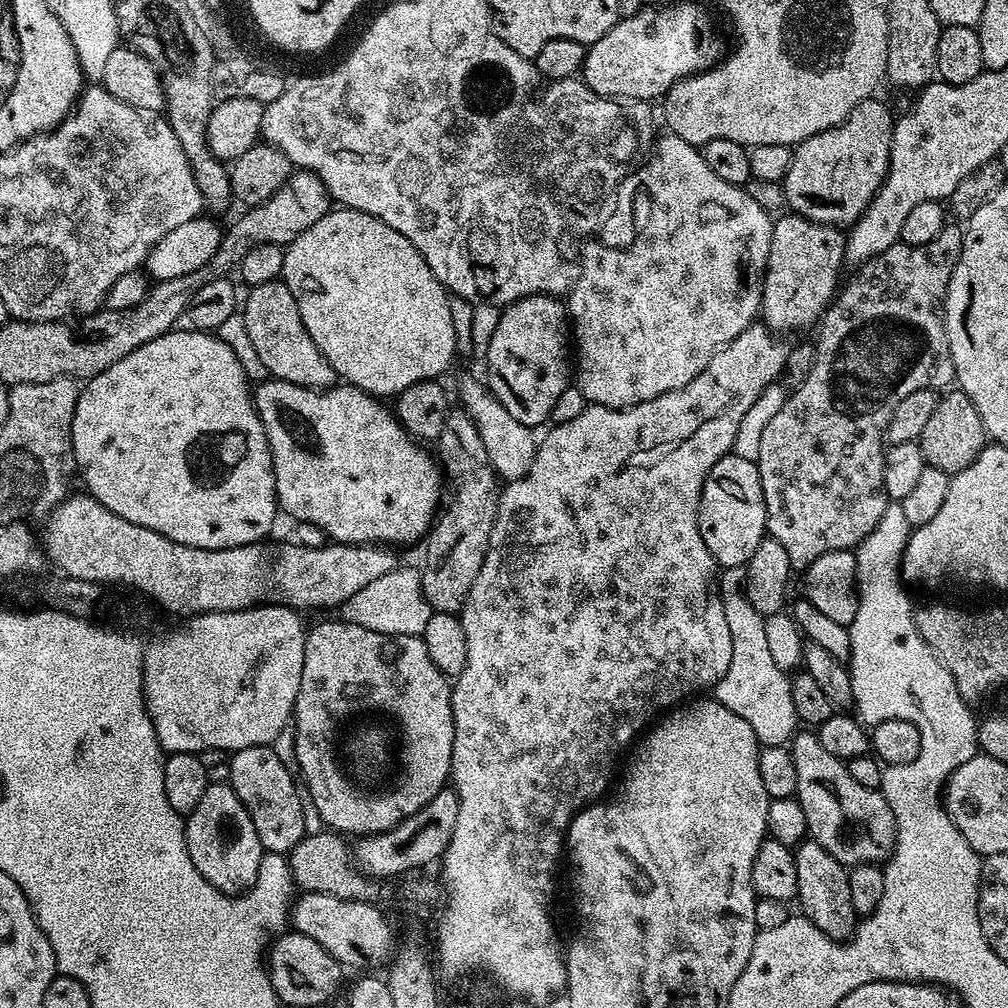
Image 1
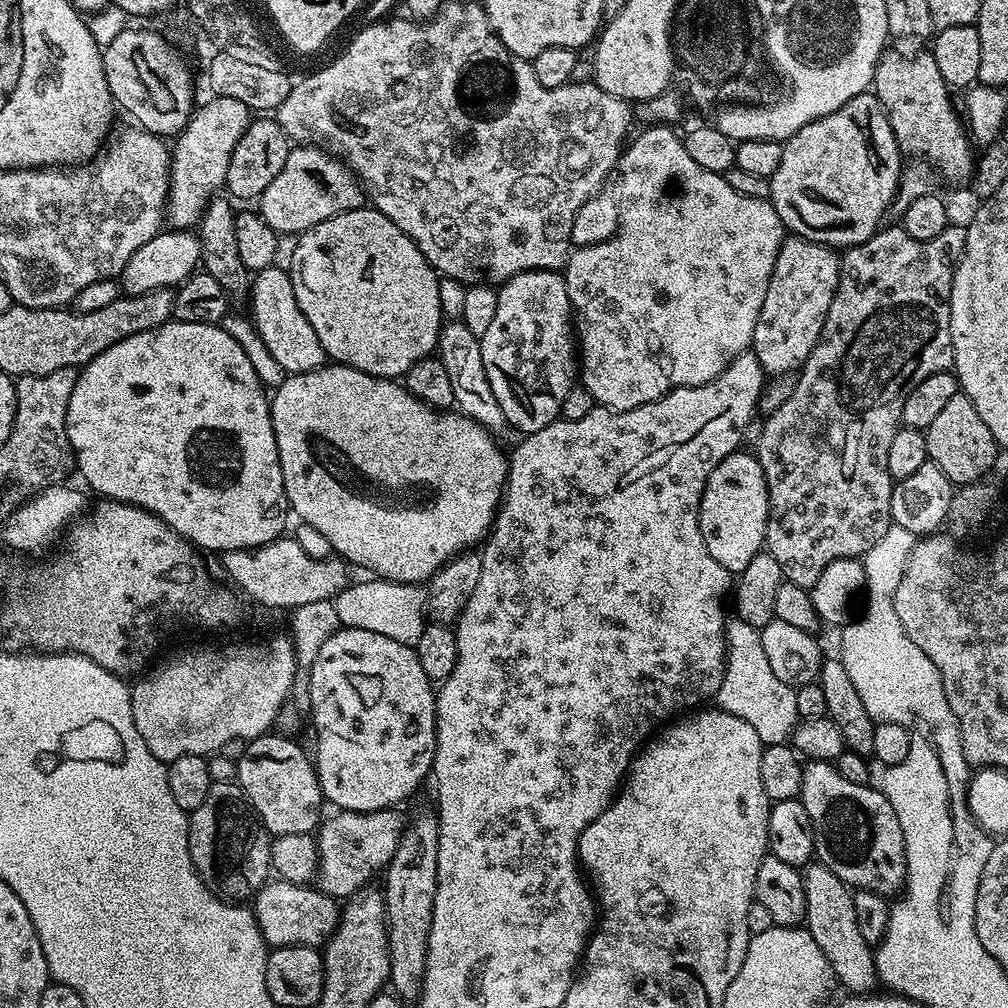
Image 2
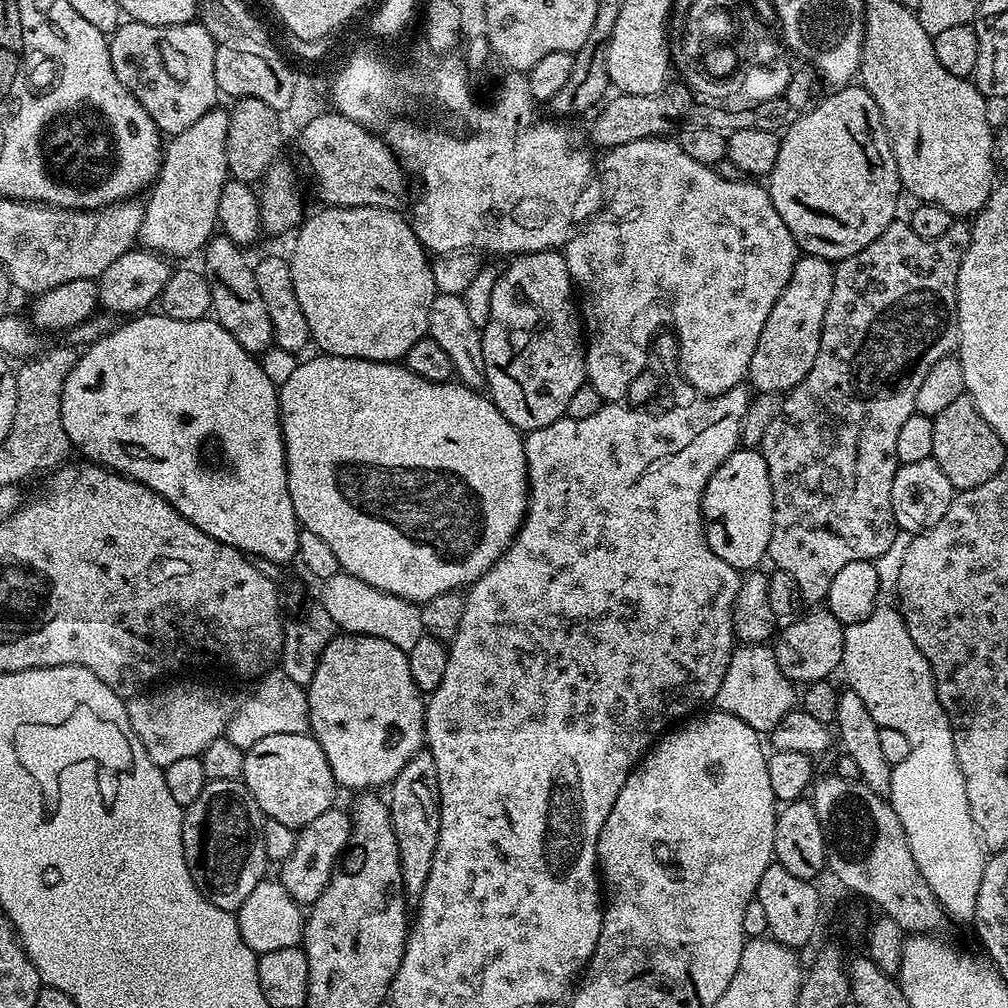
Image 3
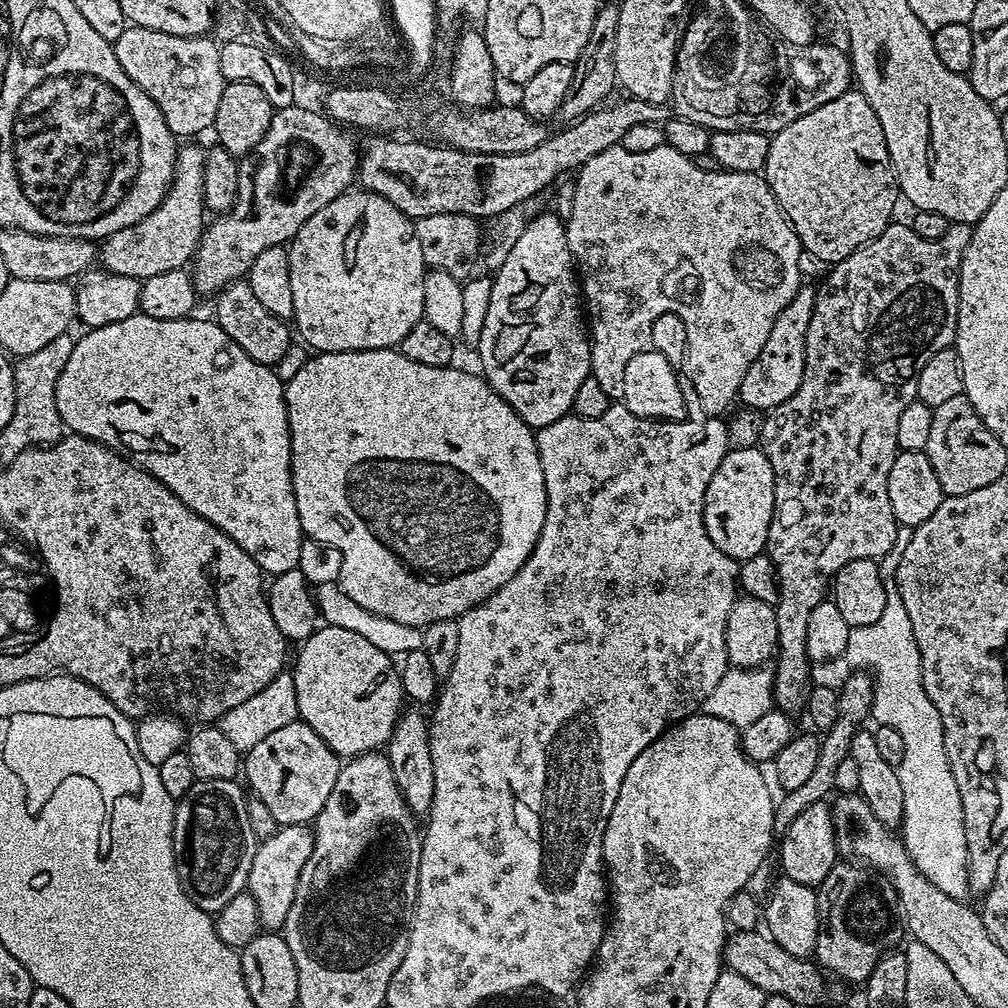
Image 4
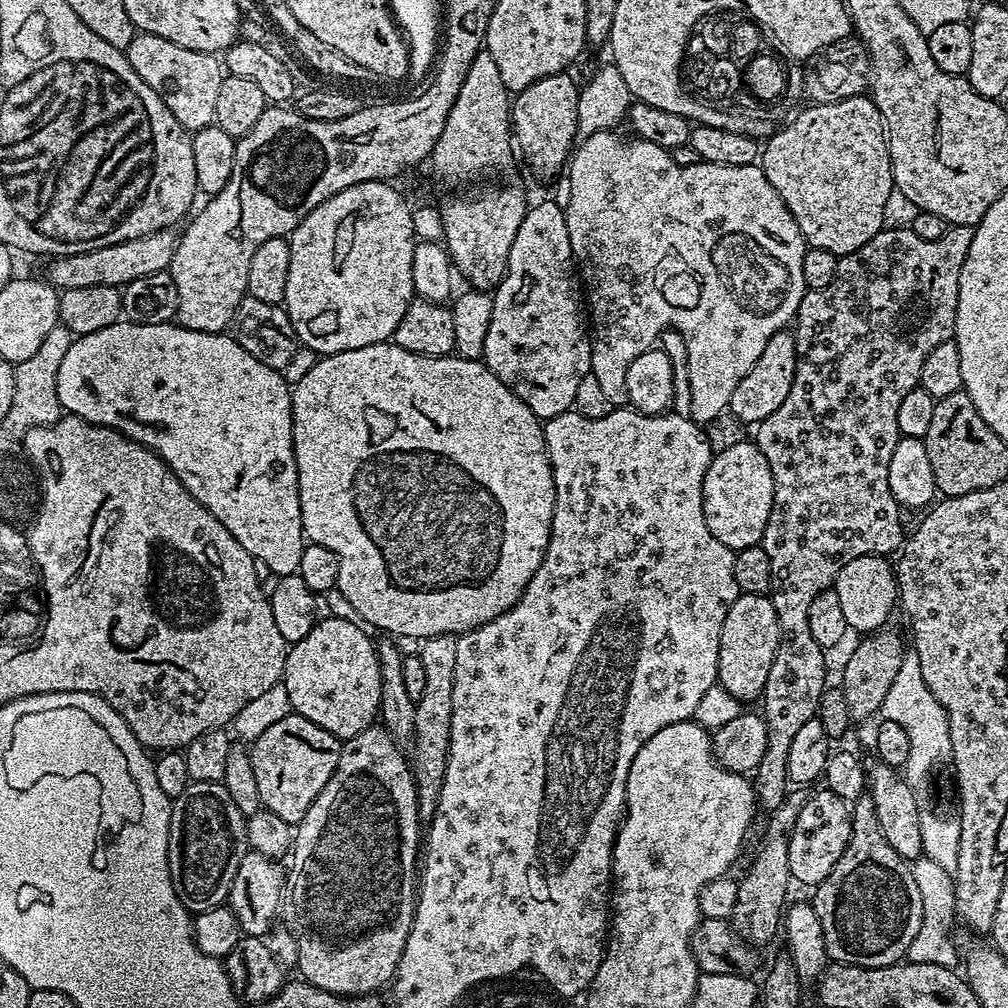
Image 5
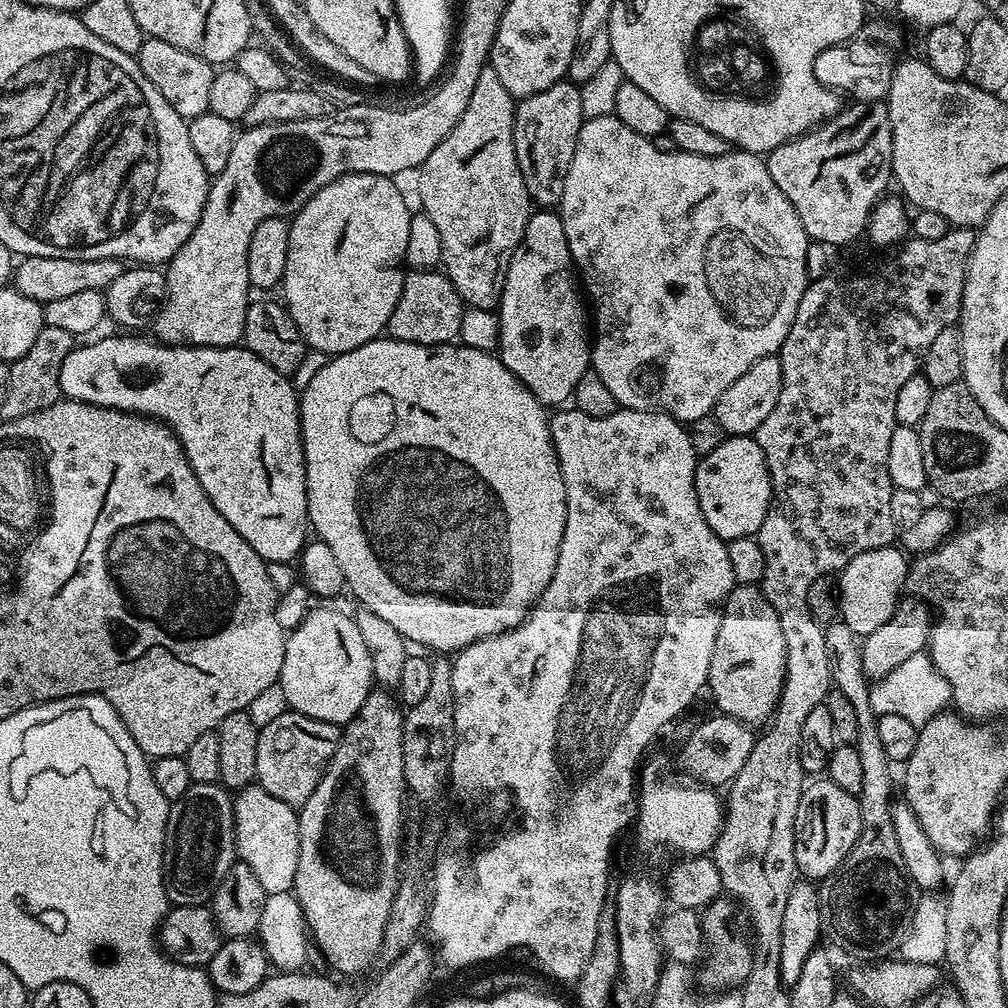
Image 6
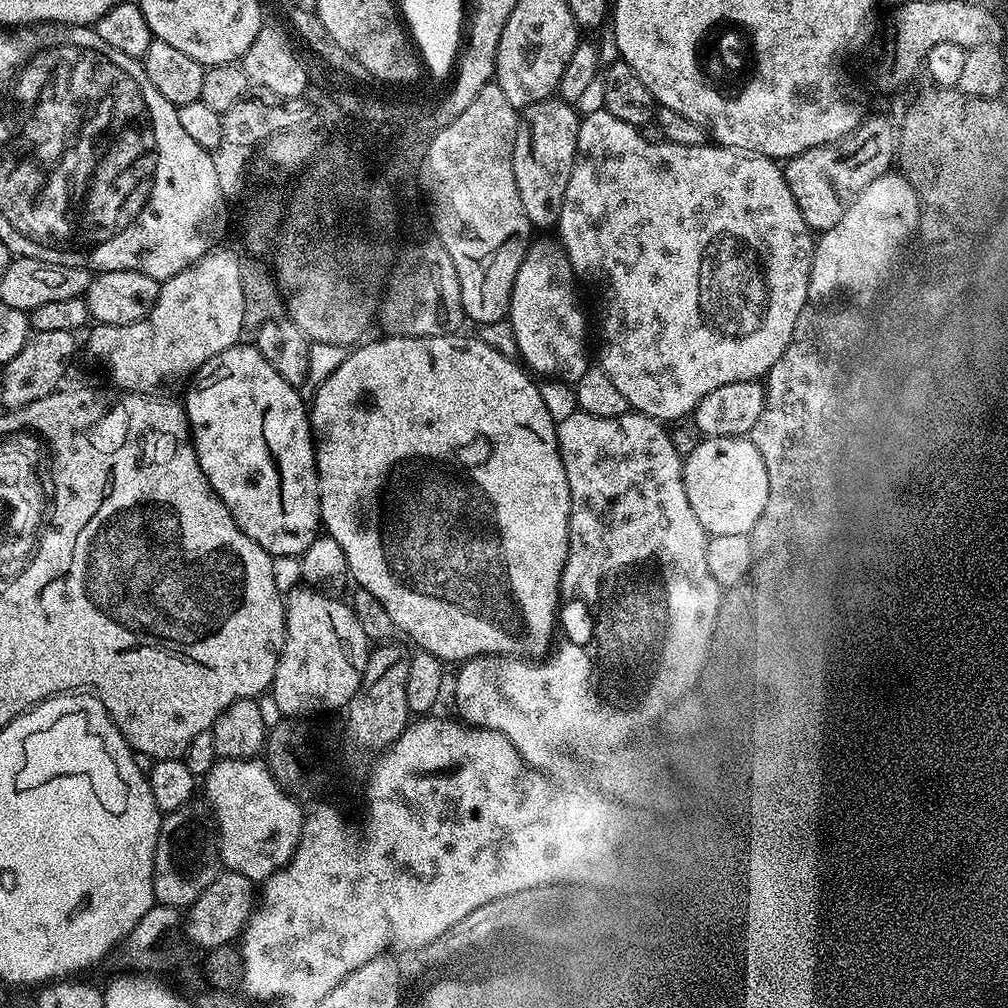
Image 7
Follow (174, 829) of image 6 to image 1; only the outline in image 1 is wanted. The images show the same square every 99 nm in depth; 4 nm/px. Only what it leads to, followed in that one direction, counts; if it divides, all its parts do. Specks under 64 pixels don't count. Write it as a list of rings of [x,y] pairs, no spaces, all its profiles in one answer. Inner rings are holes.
[[[209,784],[202,802],[187,813],[184,833],[194,866],[219,892],[244,894],[260,879],[265,850],[246,806],[242,806],[238,794],[228,784]]]

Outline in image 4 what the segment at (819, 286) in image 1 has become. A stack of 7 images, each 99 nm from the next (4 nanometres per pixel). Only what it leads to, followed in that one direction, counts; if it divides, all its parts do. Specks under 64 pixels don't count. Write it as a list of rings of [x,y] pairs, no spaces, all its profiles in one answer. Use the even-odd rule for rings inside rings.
[[[802,286],[786,309],[775,319],[761,354],[755,358],[750,370],[746,370],[746,378],[742,378],[738,400],[743,407],[769,412],[790,398],[801,385],[802,374],[805,373],[806,333],[809,330],[815,301],[815,289]]]

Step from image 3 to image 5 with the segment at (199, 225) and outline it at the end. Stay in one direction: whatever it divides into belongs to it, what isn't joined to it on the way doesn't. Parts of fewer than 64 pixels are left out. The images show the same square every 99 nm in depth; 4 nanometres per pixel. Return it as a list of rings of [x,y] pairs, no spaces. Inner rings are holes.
[[[165,230],[146,234],[142,238],[130,238],[114,246],[102,246],[73,256],[57,256],[49,259],[46,279],[53,288],[63,290],[74,286],[114,286],[120,288],[134,282],[134,278],[146,278],[146,274],[158,274],[171,269],[178,236],[175,231]]]

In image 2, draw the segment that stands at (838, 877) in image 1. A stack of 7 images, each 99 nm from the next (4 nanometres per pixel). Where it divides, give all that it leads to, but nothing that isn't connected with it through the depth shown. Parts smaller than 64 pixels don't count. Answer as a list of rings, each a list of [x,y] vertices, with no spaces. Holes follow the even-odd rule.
[[[813,862],[803,869],[804,889],[806,890],[806,914],[808,932],[818,942],[818,950],[826,954],[830,962],[835,983],[845,988],[848,994],[872,994],[877,991],[876,958],[873,945],[862,938],[858,931],[858,917],[854,914],[853,889],[849,888],[834,870],[825,864]]]

